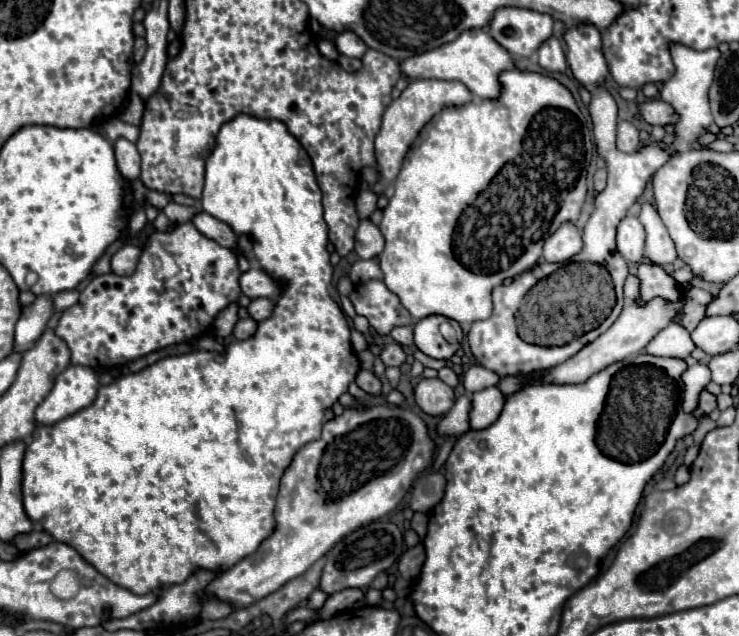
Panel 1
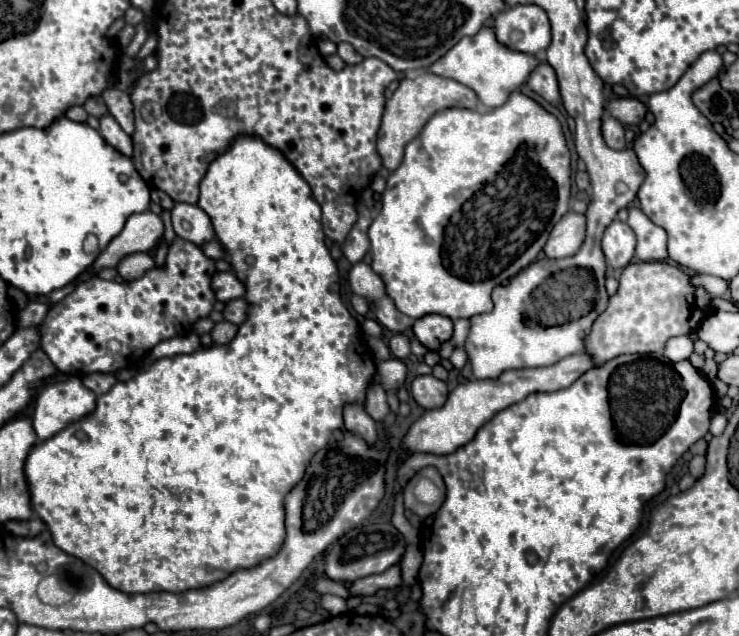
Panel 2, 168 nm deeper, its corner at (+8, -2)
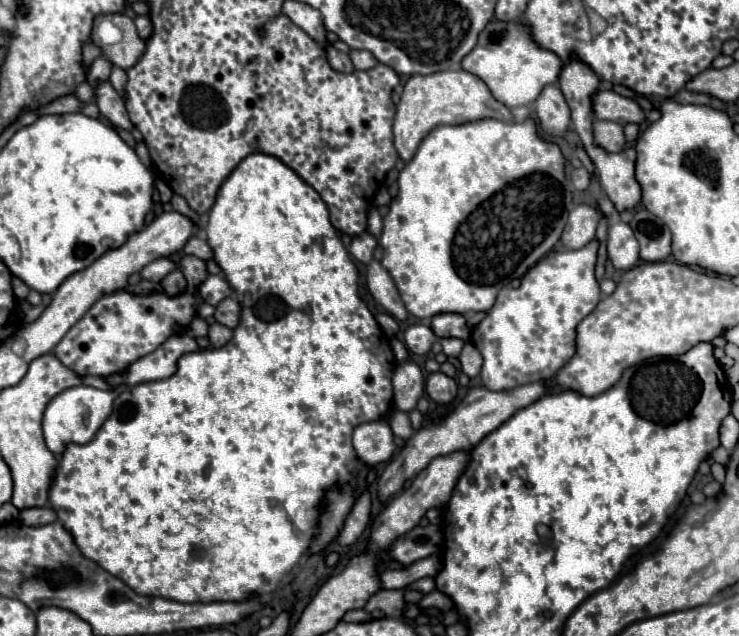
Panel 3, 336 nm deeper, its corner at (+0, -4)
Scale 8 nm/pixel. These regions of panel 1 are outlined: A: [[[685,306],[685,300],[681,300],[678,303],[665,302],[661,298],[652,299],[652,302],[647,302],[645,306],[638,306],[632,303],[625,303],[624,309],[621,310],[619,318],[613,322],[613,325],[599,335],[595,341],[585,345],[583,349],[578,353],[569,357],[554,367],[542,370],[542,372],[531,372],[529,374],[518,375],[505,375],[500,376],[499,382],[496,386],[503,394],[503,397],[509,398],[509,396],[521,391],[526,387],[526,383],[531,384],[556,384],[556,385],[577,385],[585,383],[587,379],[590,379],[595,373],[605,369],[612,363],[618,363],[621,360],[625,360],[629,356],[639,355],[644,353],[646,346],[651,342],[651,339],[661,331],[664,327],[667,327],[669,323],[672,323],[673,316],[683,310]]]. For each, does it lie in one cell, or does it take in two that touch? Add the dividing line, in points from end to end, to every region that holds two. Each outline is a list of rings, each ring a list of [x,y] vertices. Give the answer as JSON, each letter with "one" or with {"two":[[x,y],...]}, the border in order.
{"A":"one"}

